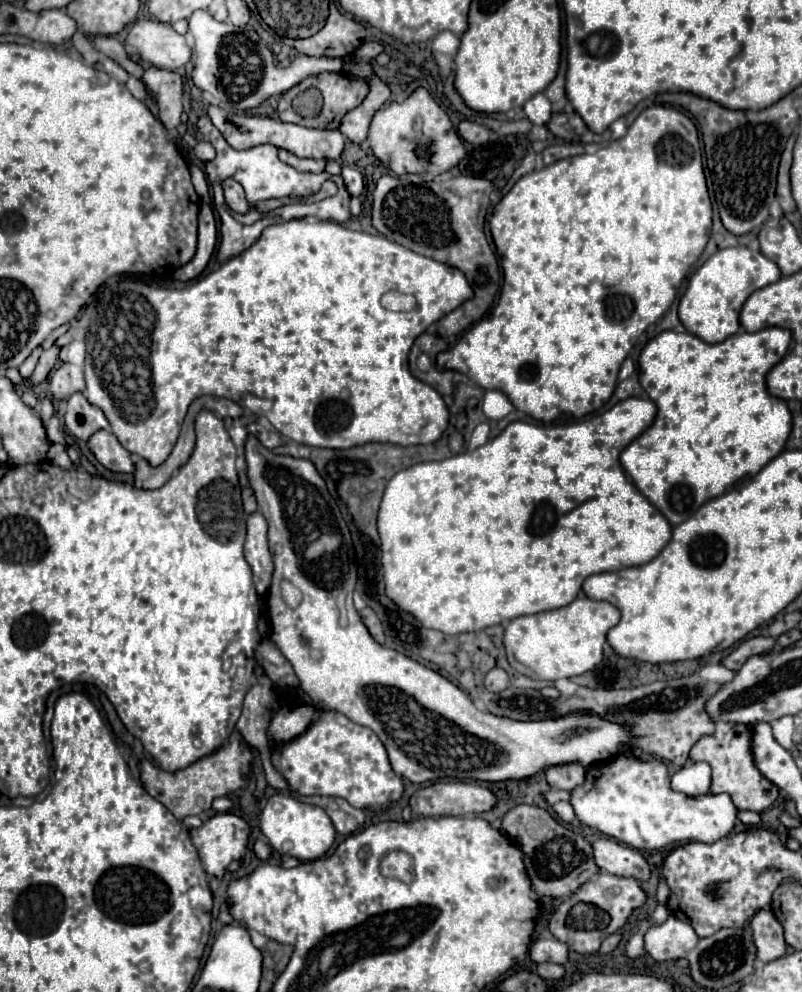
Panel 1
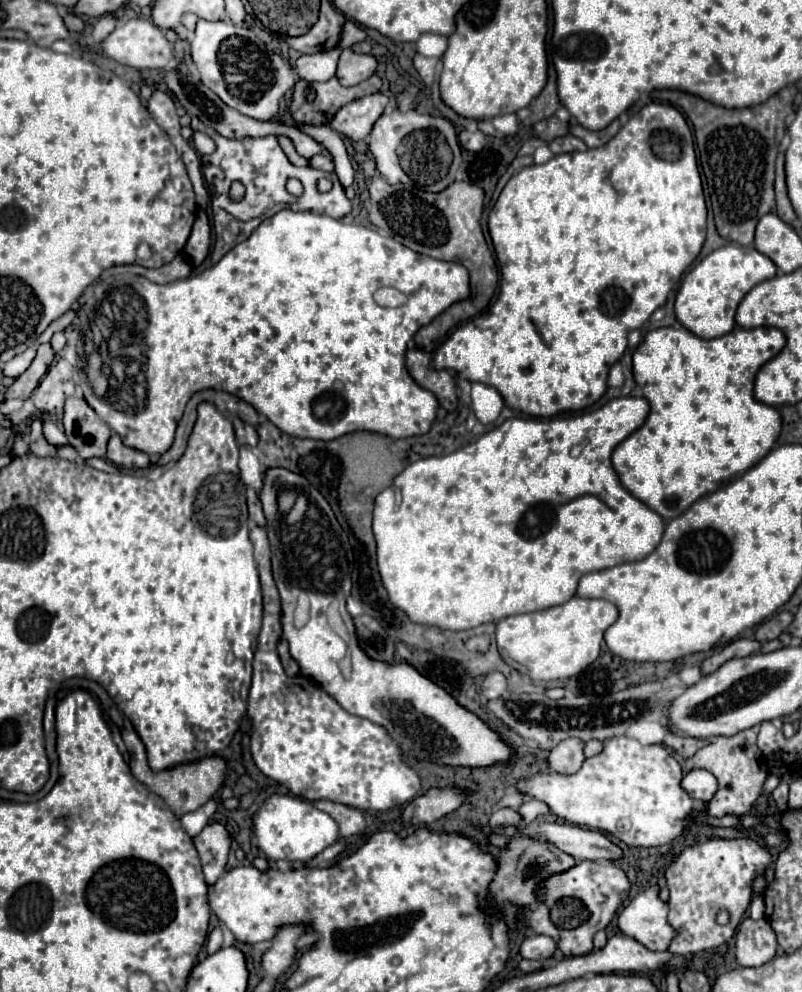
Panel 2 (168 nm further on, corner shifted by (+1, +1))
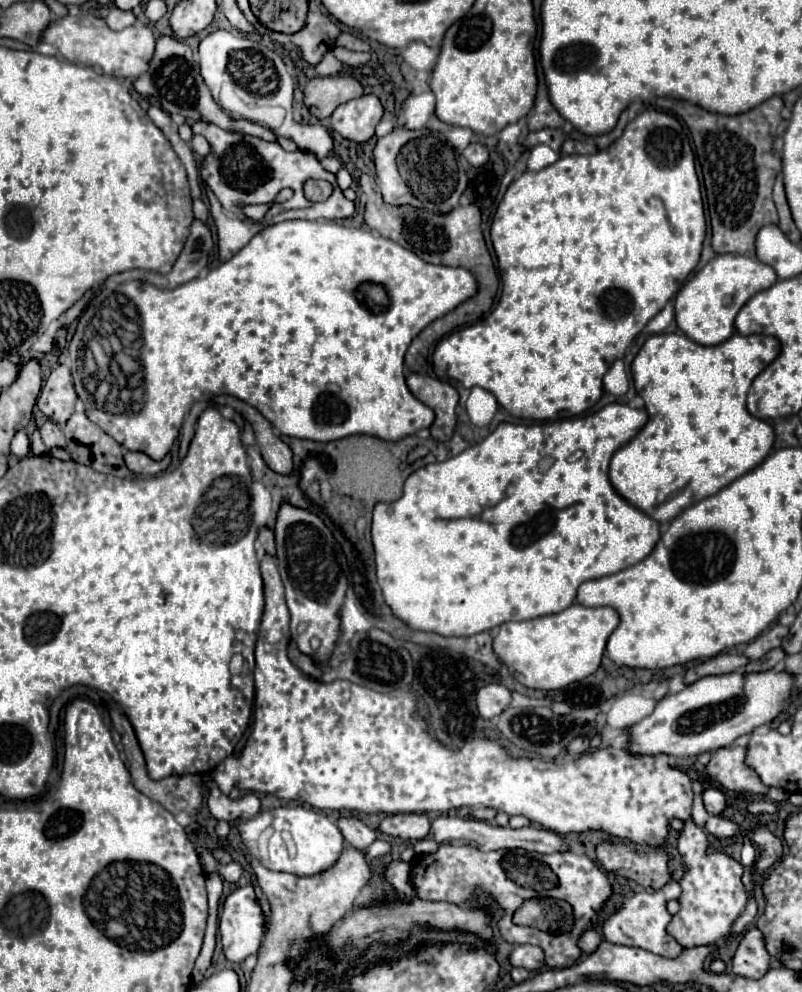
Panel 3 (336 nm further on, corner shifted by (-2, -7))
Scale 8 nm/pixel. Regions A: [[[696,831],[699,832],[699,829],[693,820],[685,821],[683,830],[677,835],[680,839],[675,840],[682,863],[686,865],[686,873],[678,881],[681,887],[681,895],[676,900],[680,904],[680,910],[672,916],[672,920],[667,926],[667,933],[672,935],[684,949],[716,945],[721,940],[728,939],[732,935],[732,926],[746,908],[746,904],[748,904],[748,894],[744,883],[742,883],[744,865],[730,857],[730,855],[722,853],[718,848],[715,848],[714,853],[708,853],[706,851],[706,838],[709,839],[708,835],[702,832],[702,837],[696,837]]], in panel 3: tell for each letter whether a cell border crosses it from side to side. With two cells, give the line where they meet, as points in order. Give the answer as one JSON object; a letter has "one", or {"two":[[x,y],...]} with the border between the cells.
{"A":"one"}

